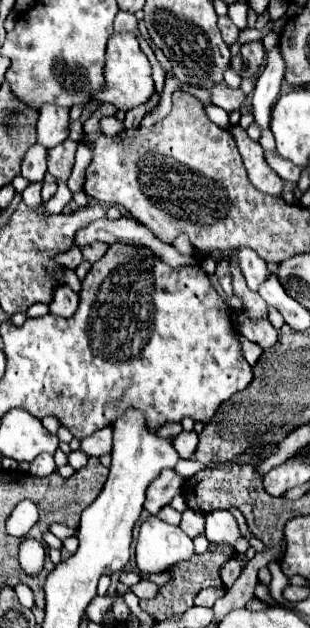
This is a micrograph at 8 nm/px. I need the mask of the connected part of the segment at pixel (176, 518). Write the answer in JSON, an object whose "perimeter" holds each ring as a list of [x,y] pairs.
{"perimeter":[[[166,505],[166,507],[162,507],[162,511],[158,513],[158,517],[160,517],[162,521],[166,521],[166,523],[178,525],[178,523],[180,523],[180,517],[182,517],[182,513],[180,513],[180,511],[176,511],[176,509],[172,509],[170,505]]]}

